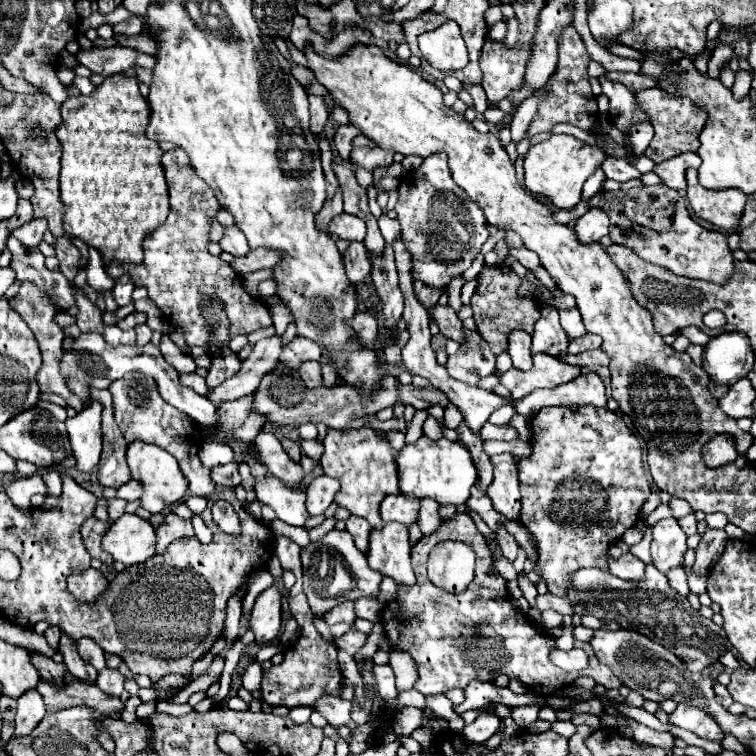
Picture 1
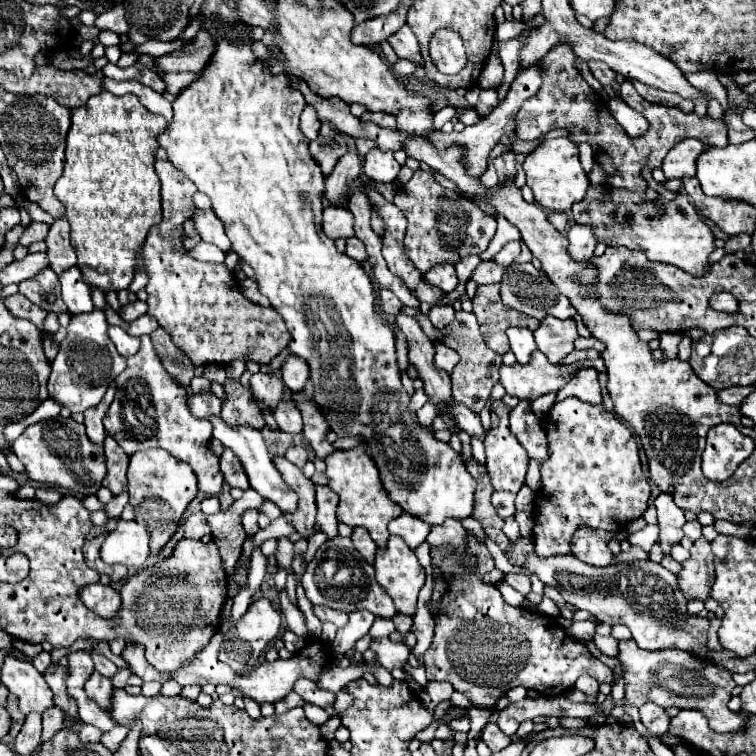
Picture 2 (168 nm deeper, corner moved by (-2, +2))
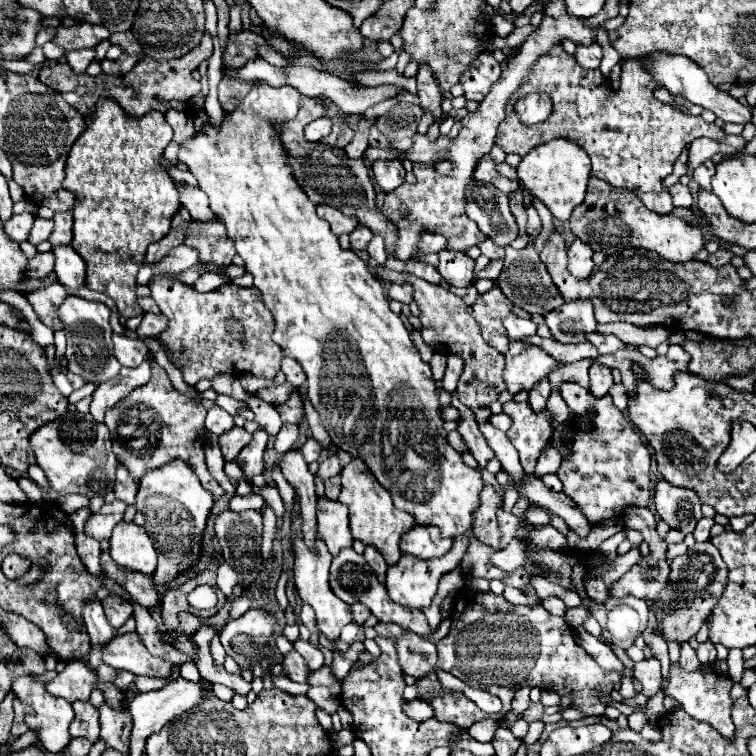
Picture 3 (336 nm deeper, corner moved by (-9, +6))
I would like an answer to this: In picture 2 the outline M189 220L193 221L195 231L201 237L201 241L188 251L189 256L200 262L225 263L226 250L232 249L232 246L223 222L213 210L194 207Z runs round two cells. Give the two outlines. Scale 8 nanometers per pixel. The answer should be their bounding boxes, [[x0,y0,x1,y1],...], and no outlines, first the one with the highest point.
[[189,207,232,251],[188,240,226,264]]

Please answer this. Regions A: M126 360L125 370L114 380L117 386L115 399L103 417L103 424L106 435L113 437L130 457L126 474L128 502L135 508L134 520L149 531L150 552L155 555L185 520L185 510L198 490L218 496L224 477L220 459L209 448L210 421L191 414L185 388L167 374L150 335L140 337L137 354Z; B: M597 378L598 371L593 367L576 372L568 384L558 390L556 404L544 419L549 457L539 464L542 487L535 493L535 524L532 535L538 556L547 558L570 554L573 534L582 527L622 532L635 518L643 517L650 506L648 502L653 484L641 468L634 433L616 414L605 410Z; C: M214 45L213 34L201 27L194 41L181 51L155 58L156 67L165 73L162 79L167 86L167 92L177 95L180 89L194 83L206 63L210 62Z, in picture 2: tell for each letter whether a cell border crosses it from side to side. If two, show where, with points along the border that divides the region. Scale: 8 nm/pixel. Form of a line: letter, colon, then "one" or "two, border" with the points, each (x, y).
A: two, border (130, 457), (139, 450), (152, 447), (162, 448), (188, 465), (194, 473), (198, 489)
B: two, border (557, 401), (565, 397), (574, 396), (592, 404), (601, 403)
C: two, border (165, 73), (168, 71), (193, 71), (198, 74)

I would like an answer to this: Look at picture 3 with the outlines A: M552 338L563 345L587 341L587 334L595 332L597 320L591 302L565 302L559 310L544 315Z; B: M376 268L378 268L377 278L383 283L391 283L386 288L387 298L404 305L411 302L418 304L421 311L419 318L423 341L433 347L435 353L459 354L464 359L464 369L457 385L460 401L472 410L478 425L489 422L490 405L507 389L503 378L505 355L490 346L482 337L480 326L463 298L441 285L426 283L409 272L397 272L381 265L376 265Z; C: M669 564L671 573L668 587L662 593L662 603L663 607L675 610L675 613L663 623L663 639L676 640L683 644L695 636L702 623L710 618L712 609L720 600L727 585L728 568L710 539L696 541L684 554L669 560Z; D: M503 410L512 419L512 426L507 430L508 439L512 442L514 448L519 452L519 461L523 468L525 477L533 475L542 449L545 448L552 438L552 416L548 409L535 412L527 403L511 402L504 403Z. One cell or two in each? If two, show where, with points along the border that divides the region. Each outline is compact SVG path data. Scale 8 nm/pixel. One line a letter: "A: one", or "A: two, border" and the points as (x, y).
A: one
B: two, border (391, 284), (409, 284), (412, 287), (413, 301)
C: one
D: one

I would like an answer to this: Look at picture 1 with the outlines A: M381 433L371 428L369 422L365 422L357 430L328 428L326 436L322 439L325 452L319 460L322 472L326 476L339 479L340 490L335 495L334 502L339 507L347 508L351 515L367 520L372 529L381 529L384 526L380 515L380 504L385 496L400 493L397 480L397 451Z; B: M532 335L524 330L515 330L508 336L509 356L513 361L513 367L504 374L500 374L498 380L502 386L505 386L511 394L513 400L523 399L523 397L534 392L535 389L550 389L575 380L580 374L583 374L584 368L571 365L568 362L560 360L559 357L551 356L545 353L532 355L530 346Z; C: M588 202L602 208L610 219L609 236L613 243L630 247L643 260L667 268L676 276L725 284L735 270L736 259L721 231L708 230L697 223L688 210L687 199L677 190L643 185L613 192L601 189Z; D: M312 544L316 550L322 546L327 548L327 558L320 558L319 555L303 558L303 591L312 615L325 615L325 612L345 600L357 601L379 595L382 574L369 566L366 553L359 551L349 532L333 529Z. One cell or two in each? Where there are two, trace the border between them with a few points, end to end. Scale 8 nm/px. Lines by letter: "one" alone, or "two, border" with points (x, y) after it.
A: one
B: two, border (533, 355), (532, 366), (527, 370), (512, 367)
C: one
D: one

